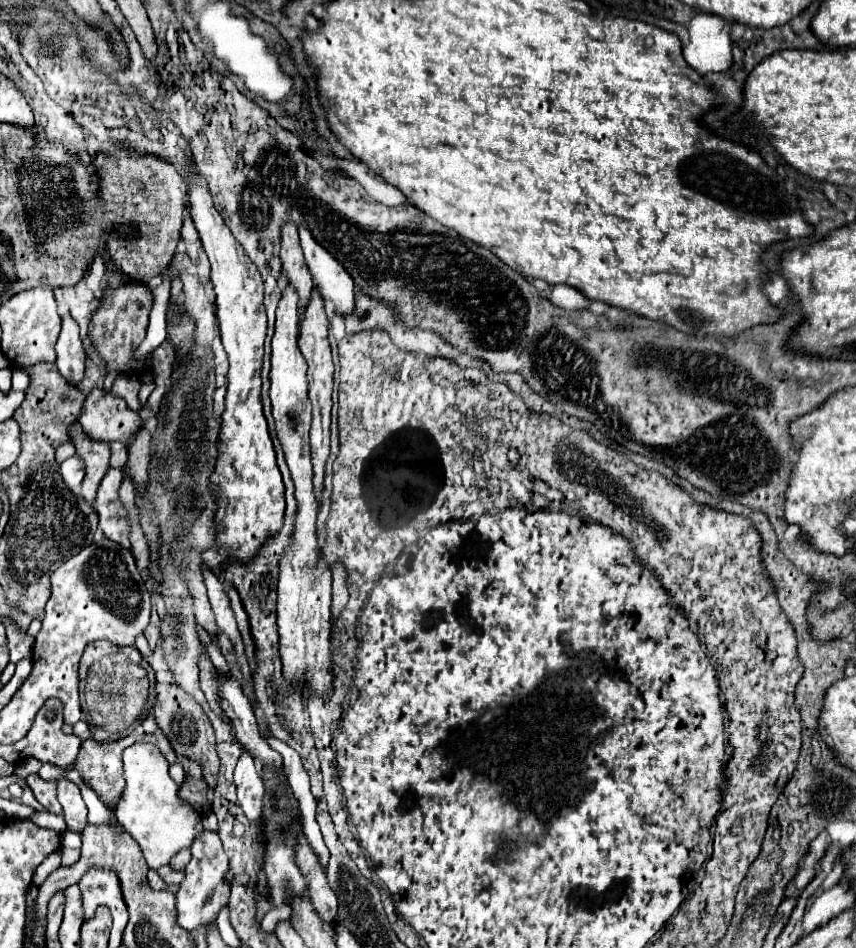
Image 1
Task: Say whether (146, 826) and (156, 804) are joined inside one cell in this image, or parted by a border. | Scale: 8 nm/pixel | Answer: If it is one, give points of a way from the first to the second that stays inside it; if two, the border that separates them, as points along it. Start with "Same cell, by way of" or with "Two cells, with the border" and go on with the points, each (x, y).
Same cell, by way of (148, 815)

